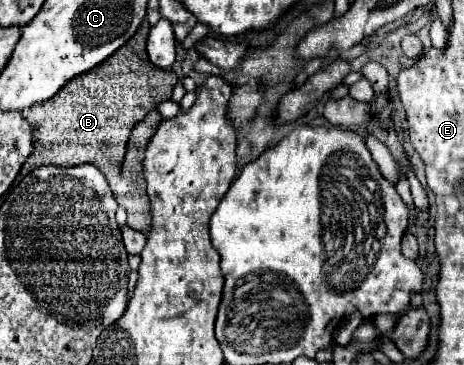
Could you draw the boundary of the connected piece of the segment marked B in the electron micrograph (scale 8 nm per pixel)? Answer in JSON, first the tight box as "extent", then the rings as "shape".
{"extent":[21,21,179,175],"shape":[[[143,21],[139,31],[117,53],[113,53],[109,61],[103,61],[101,65],[97,65],[97,69],[91,69],[89,73],[85,73],[85,77],[67,81],[65,89],[61,89],[57,97],[51,97],[49,101],[33,105],[33,109],[29,109],[27,121],[33,127],[33,153],[29,155],[29,161],[23,165],[21,173],[29,173],[41,165],[65,167],[93,163],[107,175],[107,165],[123,163],[125,145],[131,155],[127,161],[135,163],[135,167],[129,171],[141,173],[141,167],[137,163],[143,161],[145,145],[161,123],[161,115],[157,111],[149,111],[155,109],[161,101],[167,101],[179,81],[173,71],[165,71],[149,63],[149,57],[145,53],[147,35],[149,23]]]}

